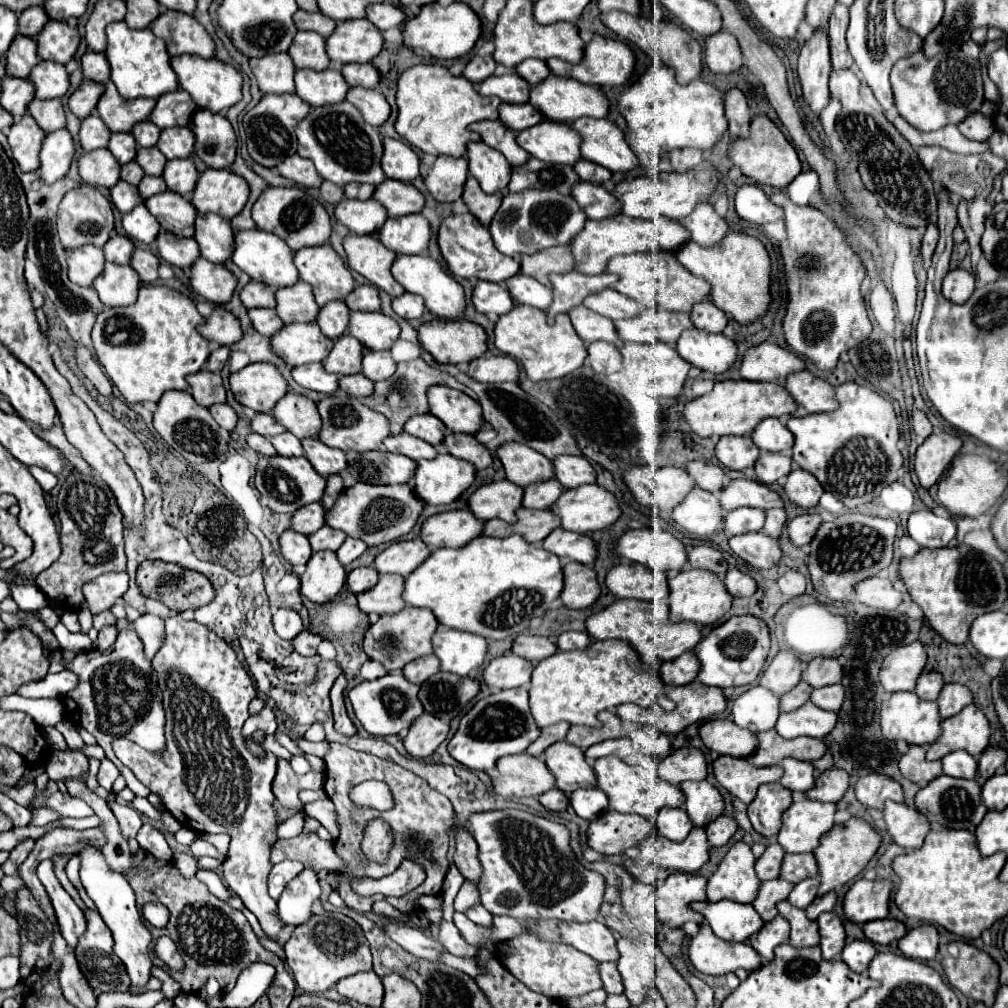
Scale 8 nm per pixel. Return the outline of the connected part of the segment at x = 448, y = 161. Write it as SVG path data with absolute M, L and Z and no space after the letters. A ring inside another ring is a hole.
M439 155L425 177L425 187L429 189L435 201L451 203L461 197L465 179L467 179L467 159Z

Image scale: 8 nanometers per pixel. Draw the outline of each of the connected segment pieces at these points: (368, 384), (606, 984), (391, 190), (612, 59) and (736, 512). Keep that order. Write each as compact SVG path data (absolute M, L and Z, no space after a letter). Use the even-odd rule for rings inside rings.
M345 375L339 379L339 389L351 397L367 397L373 393L373 381L369 381L365 375Z
M613 961L599 963L599 975L601 975L601 981L603 981L603 989L605 989L609 995L623 993L623 981L621 981L617 963L613 963Z
M385 179L381 185L377 185L373 199L387 209L389 217L419 213L425 205L423 195L411 183L395 179Z
M593 35L593 39L585 45L585 53L583 53L581 63L571 65L561 59L547 59L545 63L549 65L549 71L553 75L573 77L573 79L577 79L581 83L589 83L589 85L617 87L617 85L623 85L631 77L631 71L633 71L633 65L635 65L635 55L619 39L607 39L607 37L601 37L601 35Z
M733 509L723 515L723 529L727 535L761 531L763 523L765 523L765 513L761 509Z

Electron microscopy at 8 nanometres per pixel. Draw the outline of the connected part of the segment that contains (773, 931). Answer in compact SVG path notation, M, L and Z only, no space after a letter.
M781 915L765 923L753 937L749 937L749 945L761 955L765 963L773 959L773 949L787 941L789 941L789 923Z

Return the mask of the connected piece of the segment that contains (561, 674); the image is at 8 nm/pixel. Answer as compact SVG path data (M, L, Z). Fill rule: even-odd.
M619 639L593 641L583 651L557 651L555 655L539 661L533 669L529 689L529 709L539 729L567 721L571 725L599 727L597 713L613 709L623 703L653 707L665 685L657 673L643 669L639 655L633 647Z

